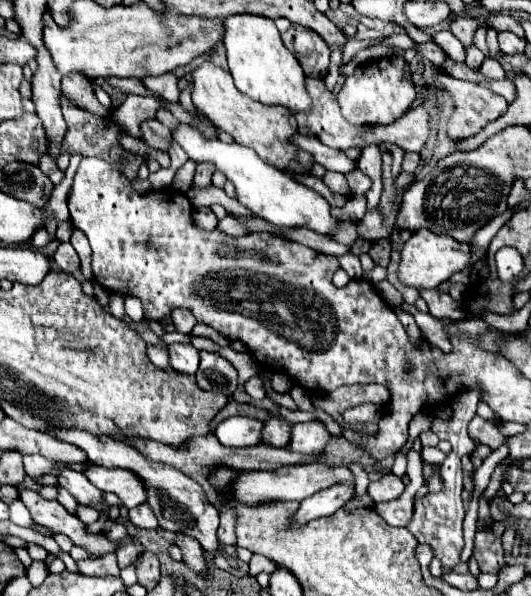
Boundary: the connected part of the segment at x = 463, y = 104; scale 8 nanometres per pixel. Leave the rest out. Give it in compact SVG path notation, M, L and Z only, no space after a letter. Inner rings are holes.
M438 70L434 74L434 80L442 86L442 90L452 98L454 102L454 112L452 112L452 120L448 122L448 130L446 130L446 136L450 140L460 140L460 138L470 138L474 136L476 132L480 132L486 124L498 120L506 110L508 110L508 104L502 96L490 92L488 88L476 84L476 82L470 82L470 80L456 80L452 78L450 74L446 74L444 70Z

